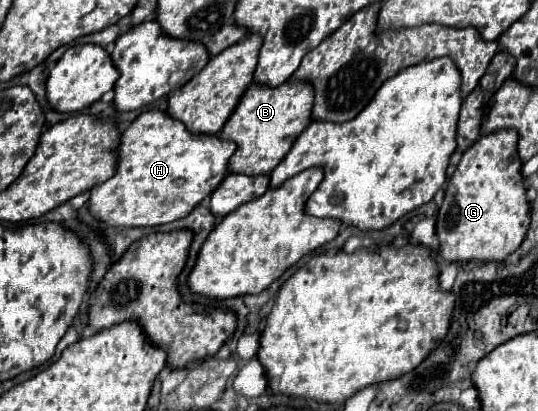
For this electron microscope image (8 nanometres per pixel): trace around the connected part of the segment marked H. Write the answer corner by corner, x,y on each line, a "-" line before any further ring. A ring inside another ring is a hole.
162,110
142,112
120,136
116,174
90,190
90,214
114,228
160,226
180,220
222,182
234,150
234,142
224,142
216,134
190,134
182,122
172,120

